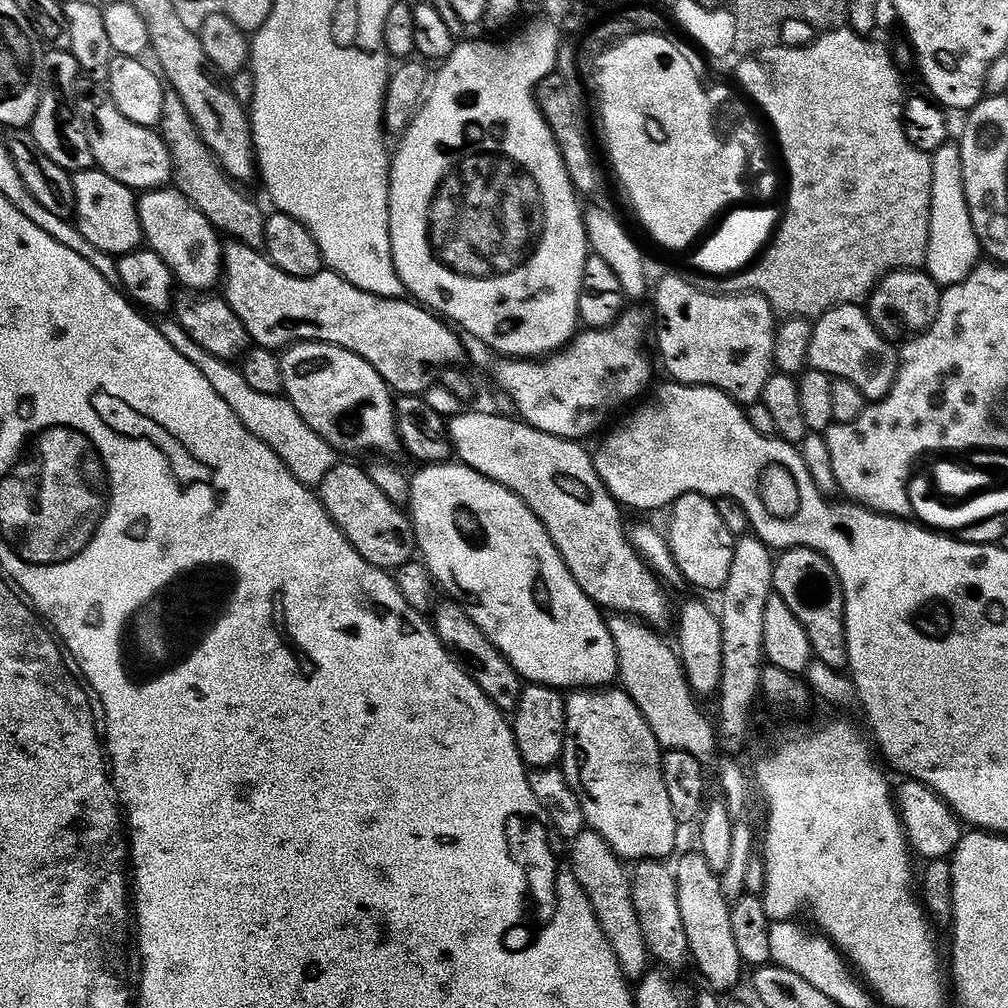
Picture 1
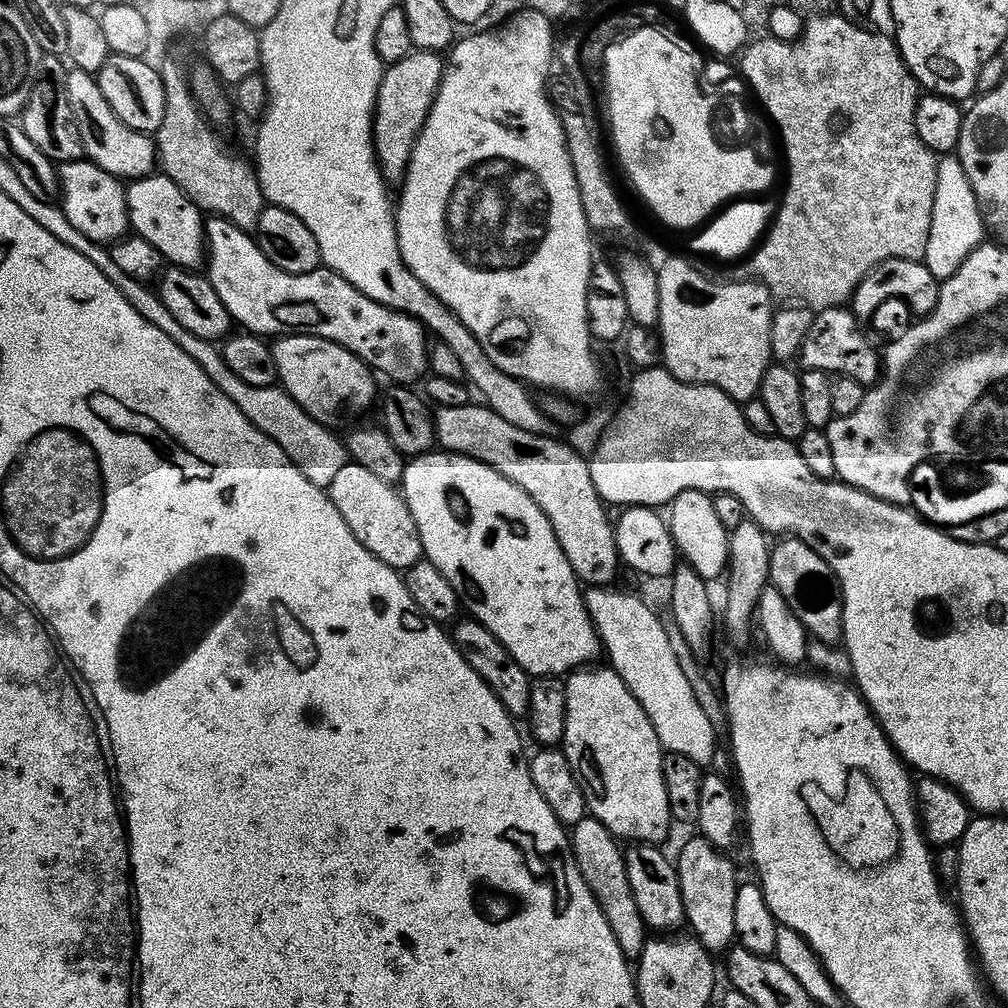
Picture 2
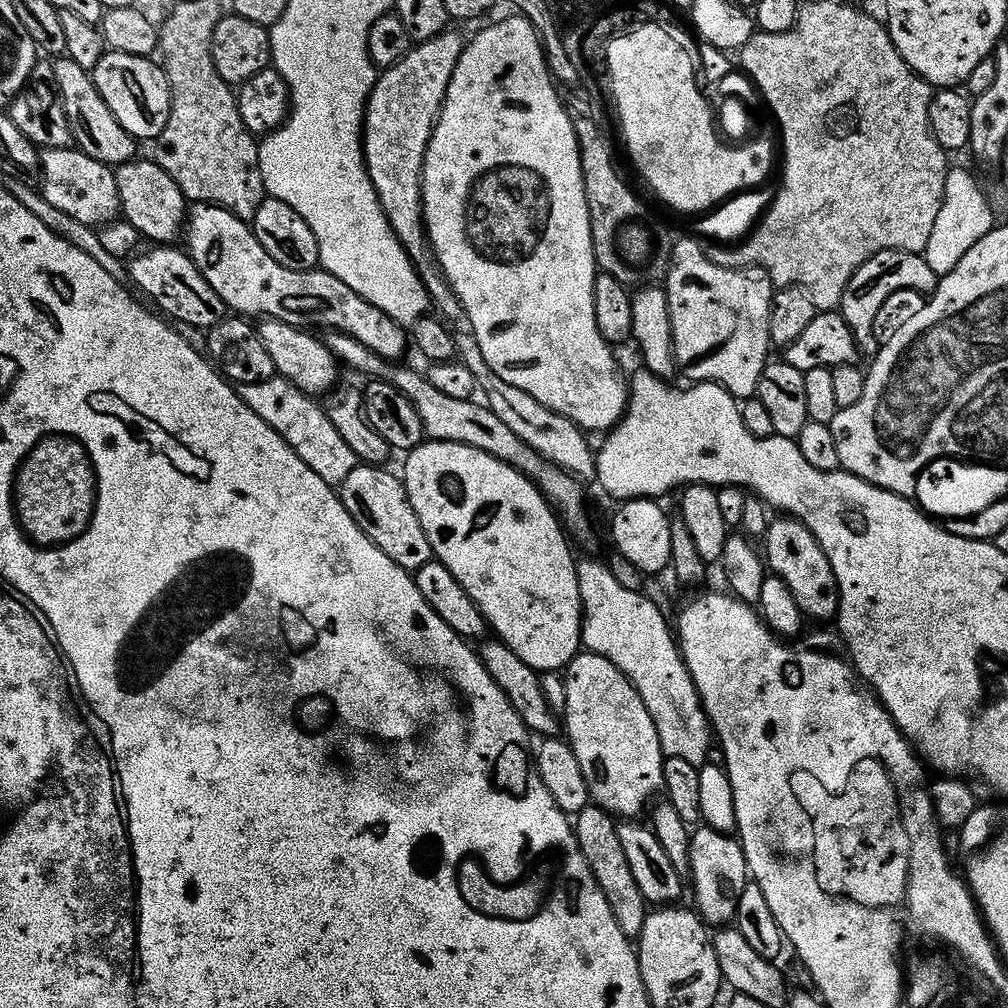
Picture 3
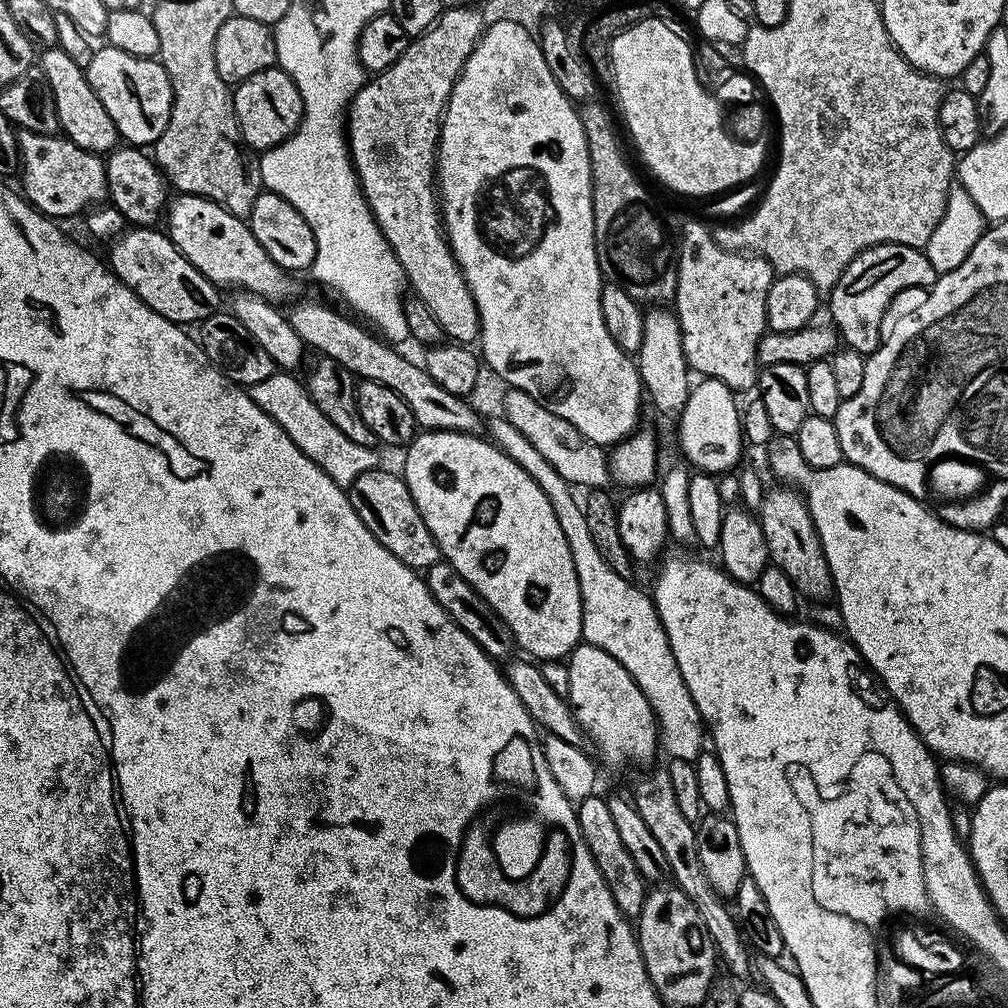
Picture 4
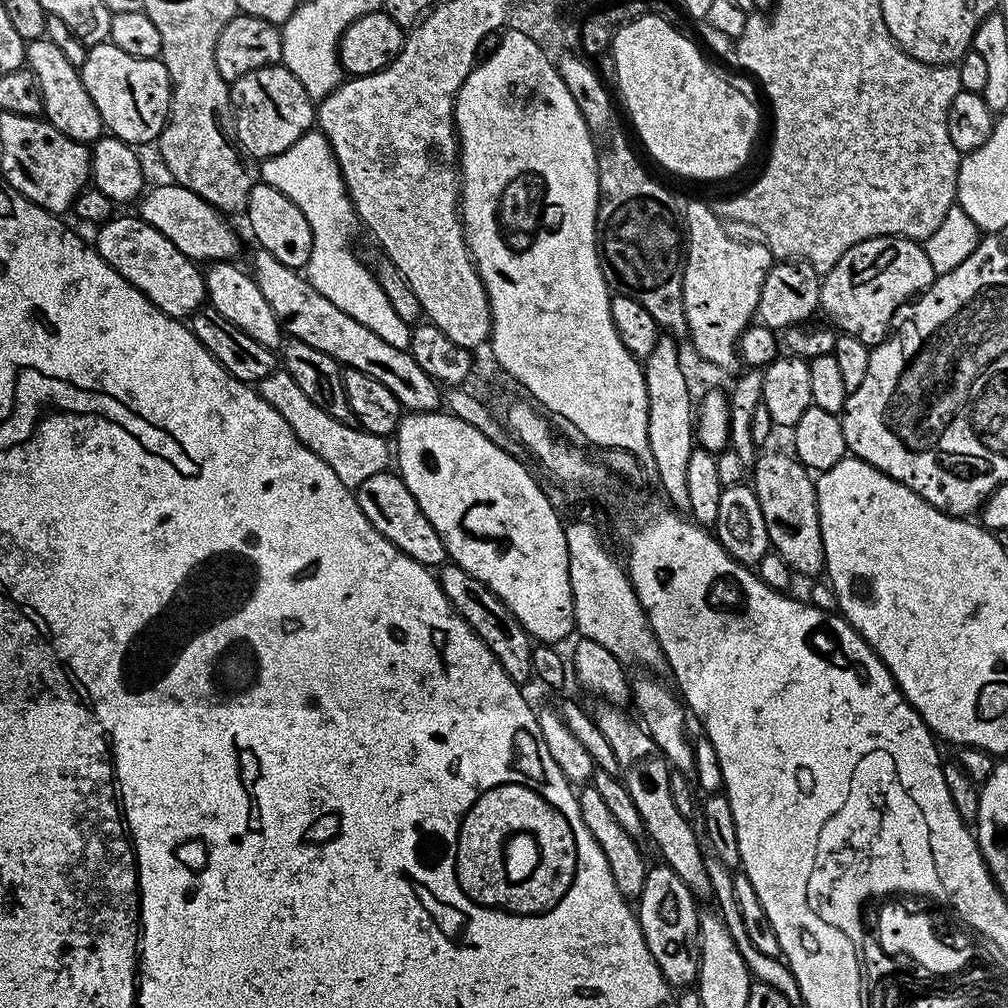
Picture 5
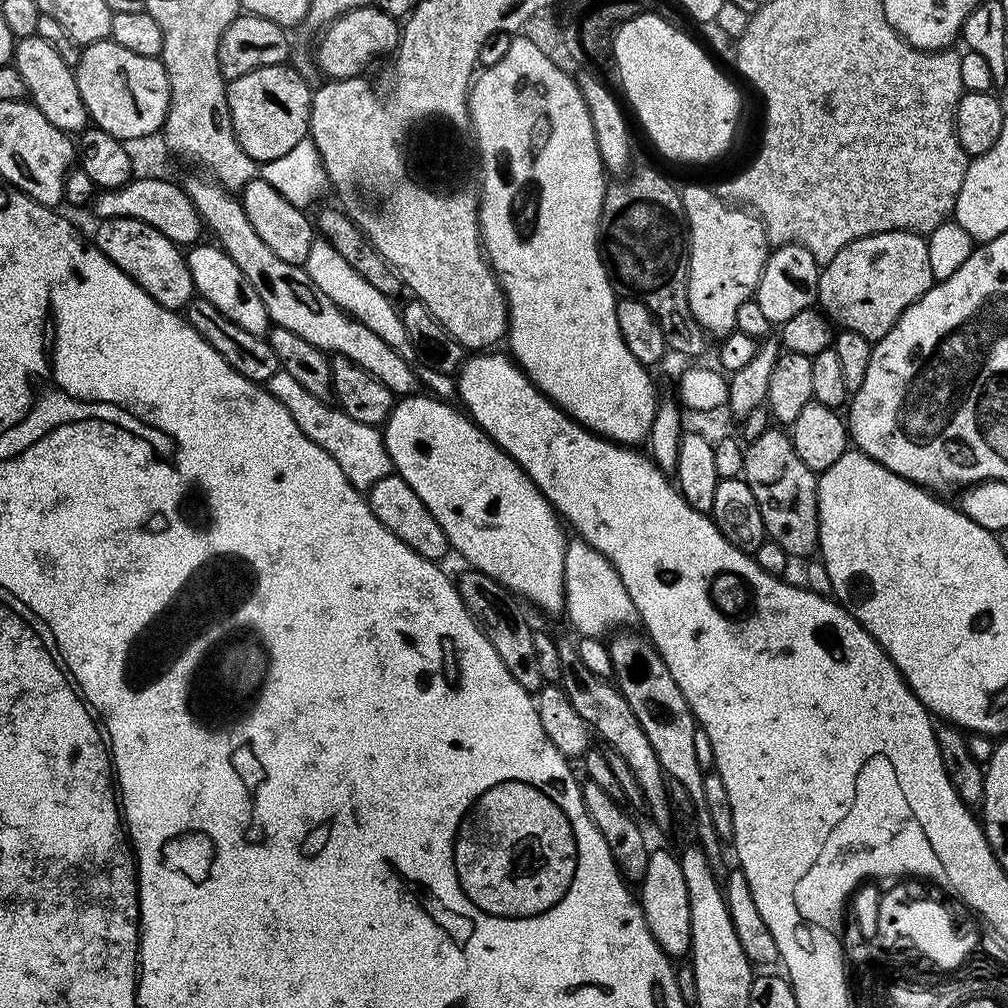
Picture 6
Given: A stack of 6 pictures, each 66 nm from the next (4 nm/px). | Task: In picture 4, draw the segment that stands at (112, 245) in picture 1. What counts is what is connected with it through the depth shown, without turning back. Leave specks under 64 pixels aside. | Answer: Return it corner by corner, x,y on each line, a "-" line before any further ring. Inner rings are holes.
21,131
17,135
18,172
24,175
23,195
29,204
49,218
78,216
108,200
105,161
90,150
82,150
63,134
47,136

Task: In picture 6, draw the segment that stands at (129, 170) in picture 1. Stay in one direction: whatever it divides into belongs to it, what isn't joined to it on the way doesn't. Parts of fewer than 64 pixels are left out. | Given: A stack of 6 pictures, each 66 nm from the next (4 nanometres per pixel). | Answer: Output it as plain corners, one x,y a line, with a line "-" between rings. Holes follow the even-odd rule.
35,35
30,38
16,40
11,63
22,74
28,87
27,95
42,114
46,114
46,122
58,126
58,130
69,134
80,134
89,127
88,111
78,94
78,82
74,69
62,62
62,54
46,42
46,38

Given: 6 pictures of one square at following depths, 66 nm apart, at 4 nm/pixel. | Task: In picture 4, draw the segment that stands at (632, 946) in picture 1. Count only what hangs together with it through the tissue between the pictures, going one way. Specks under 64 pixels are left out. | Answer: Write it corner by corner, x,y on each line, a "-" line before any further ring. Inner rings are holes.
593,794
590,798
579,801
576,817
578,826
582,830
582,838
610,890
610,898
614,898
622,915
629,918
639,917
650,888
643,874
638,870
638,862
634,862
634,858
630,858
626,845
622,843
622,838
618,835
617,828
614,827
607,799
603,795
600,797
600,794

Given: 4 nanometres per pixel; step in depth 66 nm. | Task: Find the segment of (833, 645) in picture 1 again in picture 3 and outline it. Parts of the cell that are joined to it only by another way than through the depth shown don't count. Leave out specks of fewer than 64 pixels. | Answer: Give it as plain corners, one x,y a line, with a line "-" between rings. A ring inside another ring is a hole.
787,514
777,515
769,519
762,543
762,556
771,575
782,578
786,586
790,586
790,594
794,594
794,602
798,602
805,617
812,619
813,616
816,622
828,622
831,616
833,619
839,613
840,587
836,585
834,570
822,546
804,523

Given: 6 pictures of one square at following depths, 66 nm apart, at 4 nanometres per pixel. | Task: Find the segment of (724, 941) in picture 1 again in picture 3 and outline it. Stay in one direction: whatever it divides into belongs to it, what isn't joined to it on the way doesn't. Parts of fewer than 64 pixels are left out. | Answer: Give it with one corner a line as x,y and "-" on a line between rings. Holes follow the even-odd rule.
701,823
690,832
690,896
696,899
695,911
708,926
724,926
735,917
738,898
750,883
748,863
739,839
735,835
719,832
710,825

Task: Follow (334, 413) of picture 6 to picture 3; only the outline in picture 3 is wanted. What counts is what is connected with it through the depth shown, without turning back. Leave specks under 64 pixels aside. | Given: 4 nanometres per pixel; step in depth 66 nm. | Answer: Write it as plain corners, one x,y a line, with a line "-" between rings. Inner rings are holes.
279,374
266,378
266,382
250,382
249,384
239,385
238,391
242,402
270,426
270,430
278,430
278,434
322,478
322,482
338,486
354,470
358,463
354,450
346,446
346,441
338,430
334,430
334,422
330,422
327,411
315,404
313,397
309,393
298,390
287,378

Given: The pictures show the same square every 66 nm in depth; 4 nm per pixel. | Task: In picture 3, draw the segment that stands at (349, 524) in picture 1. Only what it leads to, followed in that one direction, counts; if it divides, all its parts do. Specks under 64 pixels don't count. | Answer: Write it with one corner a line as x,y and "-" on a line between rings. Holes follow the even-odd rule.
357,463
356,468
350,470
350,474
346,474
344,481
338,485
338,495
346,506
350,518
354,518
354,522
366,534
366,538
377,544
382,554
386,554
386,558
394,558
398,566
415,570
422,566
422,562
433,559
430,538
426,538
426,530
422,530
422,522
418,522
418,514
414,514
414,506
410,506
410,498
404,489
403,479
397,473
395,476
394,473
387,472
388,470
384,466

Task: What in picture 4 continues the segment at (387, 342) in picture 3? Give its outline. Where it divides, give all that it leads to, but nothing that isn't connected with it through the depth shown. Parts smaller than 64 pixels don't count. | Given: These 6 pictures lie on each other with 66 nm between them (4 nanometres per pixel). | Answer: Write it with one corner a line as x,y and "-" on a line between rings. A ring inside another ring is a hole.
177,195
166,208
166,231
178,250
212,284
227,290
253,292
263,300
281,302
292,292
293,277
262,250
247,219
230,214
223,204
206,196

